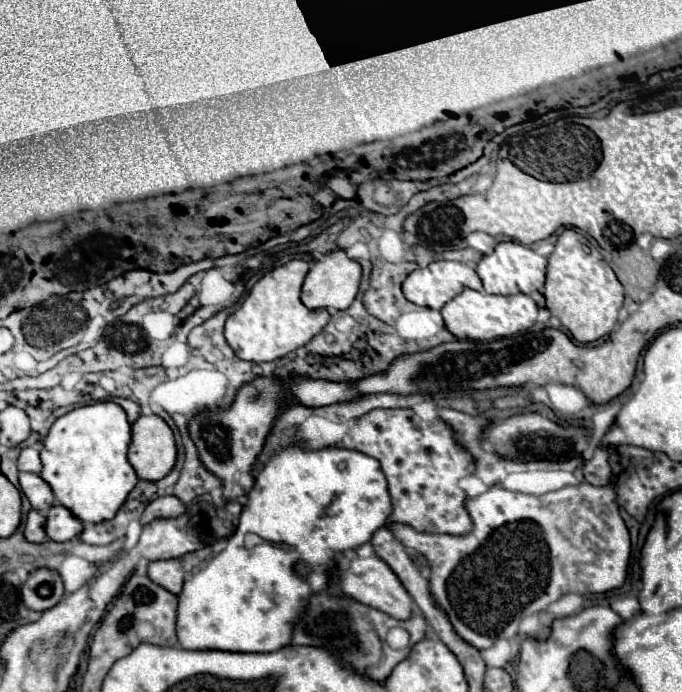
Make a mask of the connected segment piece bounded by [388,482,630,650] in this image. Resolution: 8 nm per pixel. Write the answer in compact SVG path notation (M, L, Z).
M582 482L542 496L512 492L494 484L484 494L466 498L464 506L472 518L472 530L468 534L426 534L400 522L392 522L388 528L404 546L418 550L430 562L428 582L434 604L450 618L454 632L476 650L490 648L498 638L516 636L524 616L542 612L564 594L606 592L622 586L626 580L630 534L620 516L612 484L590 486Z

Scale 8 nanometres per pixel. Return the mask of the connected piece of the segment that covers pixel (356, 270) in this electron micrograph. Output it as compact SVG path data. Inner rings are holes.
M334 250L330 254L326 254L322 260L316 260L312 264L312 268L304 280L304 286L302 286L302 304L310 310L316 310L316 308L346 310L358 294L360 276L362 276L360 264L352 258L348 258L344 250Z

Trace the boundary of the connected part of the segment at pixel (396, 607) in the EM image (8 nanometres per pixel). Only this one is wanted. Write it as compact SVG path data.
M356 556L356 558L352 558L350 566L338 574L338 584L346 596L350 596L350 598L374 608L374 610L380 610L380 612L384 612L392 618L398 618L398 620L410 618L410 610L412 610L410 594L398 582L396 574L378 556L370 556L370 558Z

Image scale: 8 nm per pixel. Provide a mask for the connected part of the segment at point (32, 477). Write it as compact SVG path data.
M20 472L20 486L22 486L26 498L30 500L32 508L40 510L42 514L46 514L54 506L52 488L40 478L40 474Z

